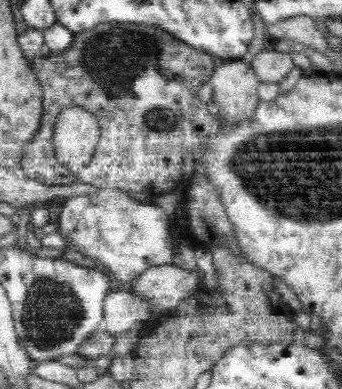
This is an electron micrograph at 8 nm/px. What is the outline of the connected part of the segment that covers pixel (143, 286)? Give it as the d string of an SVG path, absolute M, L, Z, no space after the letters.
M173 263L154 266L137 275L132 281L131 291L137 298L148 299L152 306L156 306L156 317L160 317L202 286L201 273L199 267L196 270L183 270Z

